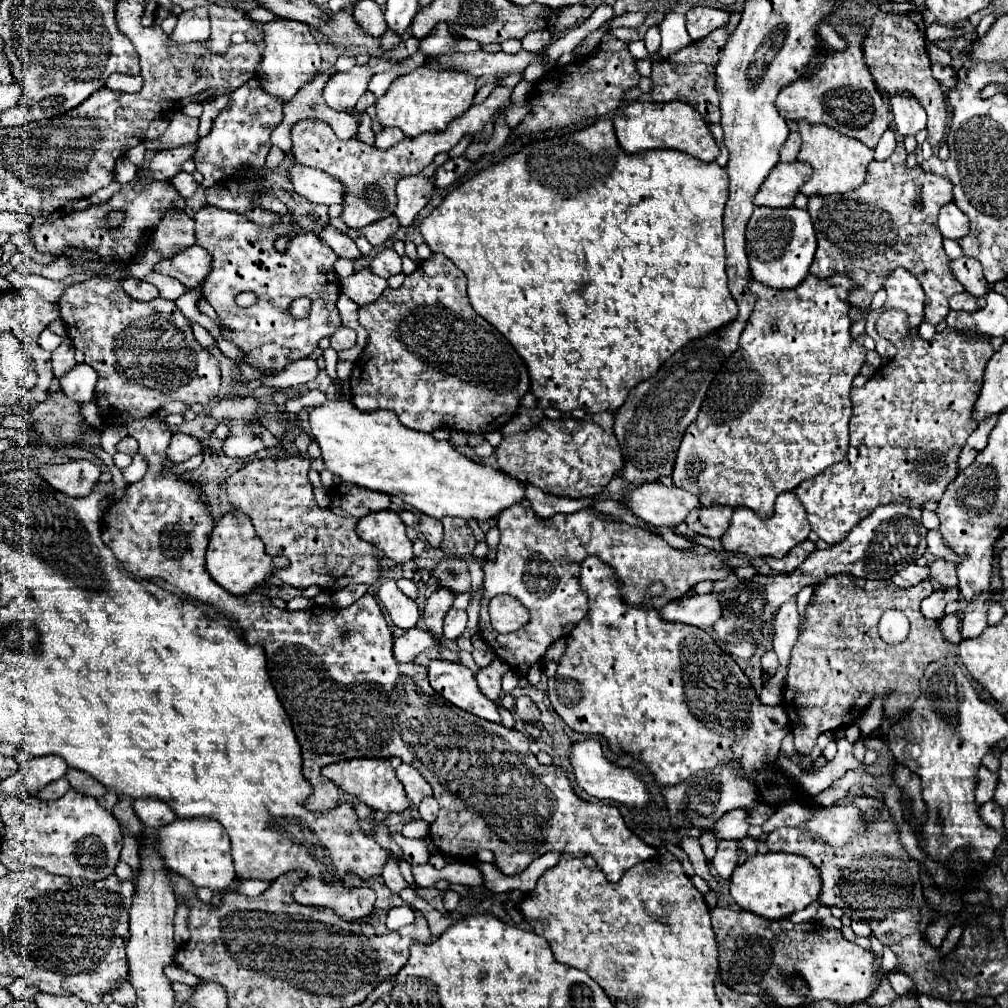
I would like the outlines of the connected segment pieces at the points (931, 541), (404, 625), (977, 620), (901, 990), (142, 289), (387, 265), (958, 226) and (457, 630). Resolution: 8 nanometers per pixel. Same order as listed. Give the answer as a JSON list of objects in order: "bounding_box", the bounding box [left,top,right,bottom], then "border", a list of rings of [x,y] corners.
[{"bounding_box":[928,530,960,564],"border":[[[930,530],[928,532],[928,552],[932,552],[936,558],[942,558],[942,560],[948,560],[952,564],[958,564],[960,558],[956,556],[956,552],[944,544],[944,538],[938,530]]]},{"bounding_box":[376,578,420,630],"border":[[[384,578],[376,594],[378,594],[380,602],[386,606],[392,622],[398,628],[410,630],[416,626],[420,610],[412,598],[408,598],[402,590],[398,590],[398,586],[392,578]]]},{"bounding_box":[960,594,990,638],"border":[[[984,594],[984,596],[972,600],[972,602],[964,608],[962,628],[960,628],[962,638],[978,636],[978,634],[988,626],[988,624],[986,624],[986,612],[988,612],[988,606],[984,606],[984,602],[986,602],[988,598],[990,598],[990,596]]]},{"bounding_box":[888,972,914,996],"border":[[[890,972],[888,979],[894,991],[900,996],[909,994],[914,990],[913,981],[904,974],[898,972]]]},{"bounding_box":[122,278,158,300],"border":[[[126,278],[122,282],[124,290],[128,294],[132,294],[132,298],[138,298],[138,300],[154,300],[158,298],[158,288],[150,282],[144,282],[144,280],[138,280],[138,278]]]},{"bounding_box":[370,248,402,278],"border":[[[384,248],[374,256],[370,268],[372,268],[374,274],[378,274],[382,278],[388,278],[392,274],[402,272],[402,260],[400,260],[400,256],[396,254],[394,248]]]},{"bounding_box":[938,202,970,240],"border":[[[954,202],[946,204],[942,210],[940,210],[940,216],[938,216],[938,228],[942,232],[944,238],[952,238],[952,240],[960,240],[968,234],[970,230],[970,220],[966,218],[966,214],[962,214],[958,210],[958,206]]]},{"bounding_box":[444,608,466,640],"border":[[[450,608],[446,618],[444,618],[444,638],[454,640],[458,636],[462,636],[462,632],[466,630],[466,610],[458,610],[458,608]]]}]

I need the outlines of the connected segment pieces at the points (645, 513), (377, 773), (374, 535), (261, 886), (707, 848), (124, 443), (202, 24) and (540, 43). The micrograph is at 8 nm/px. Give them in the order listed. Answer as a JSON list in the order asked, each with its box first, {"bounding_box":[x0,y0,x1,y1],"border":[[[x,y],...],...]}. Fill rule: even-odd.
[{"bounding_box":[624,482,700,528],"border":[[[658,482],[642,484],[630,490],[624,504],[630,506],[636,516],[660,528],[676,528],[688,518],[692,510],[700,506],[694,494],[688,494],[686,490],[676,486],[668,488]]]},{"bounding_box":[322,758,410,814],"border":[[[388,758],[342,760],[342,762],[334,762],[334,764],[324,766],[322,774],[326,778],[330,778],[332,782],[336,782],[338,786],[342,786],[348,794],[356,796],[358,800],[362,800],[366,806],[370,806],[374,810],[382,810],[382,812],[390,814],[390,812],[402,812],[410,806],[410,802],[404,794],[404,786],[400,786],[400,780],[396,778],[396,772],[390,766]]]},{"bounding_box":[356,510,414,564],"border":[[[382,510],[362,516],[356,532],[362,540],[374,544],[396,564],[404,564],[414,558],[412,540],[406,536],[406,526],[394,510]]]},{"bounding_box":[236,880,270,896],"border":[[[240,880],[236,892],[246,896],[256,896],[256,894],[262,894],[262,890],[266,890],[268,886],[270,886],[268,882],[260,882],[260,880]]]},{"bounding_box":[700,830,716,860],"border":[[[708,830],[706,834],[702,834],[700,838],[700,846],[702,846],[702,850],[704,850],[704,854],[706,854],[706,858],[708,860],[712,860],[714,858],[714,854],[716,854],[716,834],[712,832],[712,830]]]},{"bounding_box":[116,436,138,456],"border":[[[126,436],[126,438],[122,438],[122,440],[118,442],[116,450],[118,450],[118,452],[124,452],[124,454],[134,456],[134,454],[138,454],[138,442],[136,442],[132,436]]]},{"bounding_box":[168,8,210,46],"border":[[[194,8],[178,16],[178,24],[168,38],[176,46],[180,46],[180,44],[190,44],[190,42],[204,42],[208,40],[208,36],[210,36],[208,14],[204,12],[204,8]]]},{"bounding_box":[522,30,552,50],"border":[[[548,30],[542,32],[532,32],[522,38],[522,48],[524,50],[544,50],[552,40],[552,34]]]}]

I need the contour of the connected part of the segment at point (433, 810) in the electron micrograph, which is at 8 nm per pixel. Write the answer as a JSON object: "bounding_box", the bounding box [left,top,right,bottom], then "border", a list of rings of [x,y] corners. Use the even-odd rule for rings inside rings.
{"bounding_box":[418,796,438,822],"border":[[[426,796],[420,804],[418,804],[418,812],[422,816],[422,820],[426,822],[434,822],[436,820],[436,814],[438,814],[438,802],[434,796]]]}

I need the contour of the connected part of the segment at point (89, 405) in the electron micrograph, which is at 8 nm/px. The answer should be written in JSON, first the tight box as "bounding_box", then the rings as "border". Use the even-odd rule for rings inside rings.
{"bounding_box":[80,400,102,428],"border":[[[94,400],[92,402],[82,402],[80,408],[82,408],[82,414],[84,414],[84,418],[86,418],[88,424],[92,424],[94,428],[102,426],[102,416],[100,416],[100,410],[98,410],[98,406],[96,406]]]}

